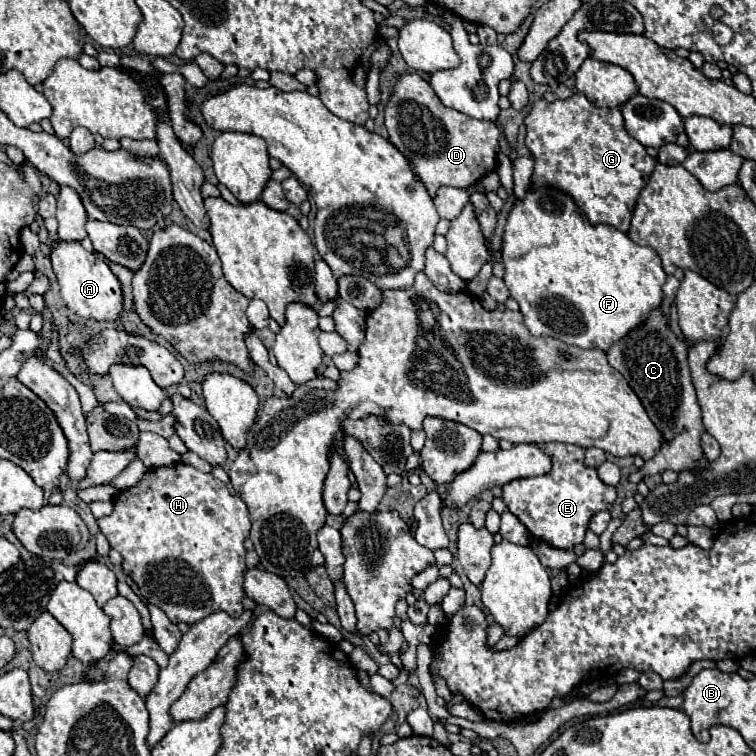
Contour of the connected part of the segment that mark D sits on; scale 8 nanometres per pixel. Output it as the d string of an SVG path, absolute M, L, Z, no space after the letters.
M402 74L394 96L386 104L388 140L406 156L412 172L434 198L440 186L470 188L498 166L500 130L490 120L476 120L458 110L446 108L432 86L420 74Z

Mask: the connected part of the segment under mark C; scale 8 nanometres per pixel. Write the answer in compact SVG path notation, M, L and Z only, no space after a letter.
M660 308L652 310L652 314L642 326L632 330L620 342L612 344L612 348L608 350L608 362L626 378L626 382L640 398L650 420L662 432L662 448L656 452L654 458L646 460L644 468L631 474L628 480L638 484L642 476L660 474L664 470L674 470L674 472L686 470L692 474L704 470L710 462L706 460L700 448L700 436L704 434L704 424L702 424L702 410L696 400L696 390L690 380L688 348L684 340L676 338L676 334L670 330L668 318L662 316Z

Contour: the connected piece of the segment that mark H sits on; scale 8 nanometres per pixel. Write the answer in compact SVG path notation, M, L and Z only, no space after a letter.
M182 462L150 468L136 486L120 490L114 498L112 514L98 518L96 522L110 546L122 554L122 568L138 586L140 598L146 604L154 604L164 610L172 624L186 622L192 626L220 610L232 618L238 618L244 612L244 540L250 532L248 508L240 496L230 494L228 488L212 474L204 474Z

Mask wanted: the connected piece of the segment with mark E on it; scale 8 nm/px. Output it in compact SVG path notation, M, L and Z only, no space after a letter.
M562 442L542 444L540 448L552 454L552 470L544 476L508 482L502 488L502 500L534 538L546 542L552 548L572 550L584 540L590 518L596 512L608 510L612 506L616 500L616 488L604 486L596 474L596 468L588 468L584 464L584 448Z

